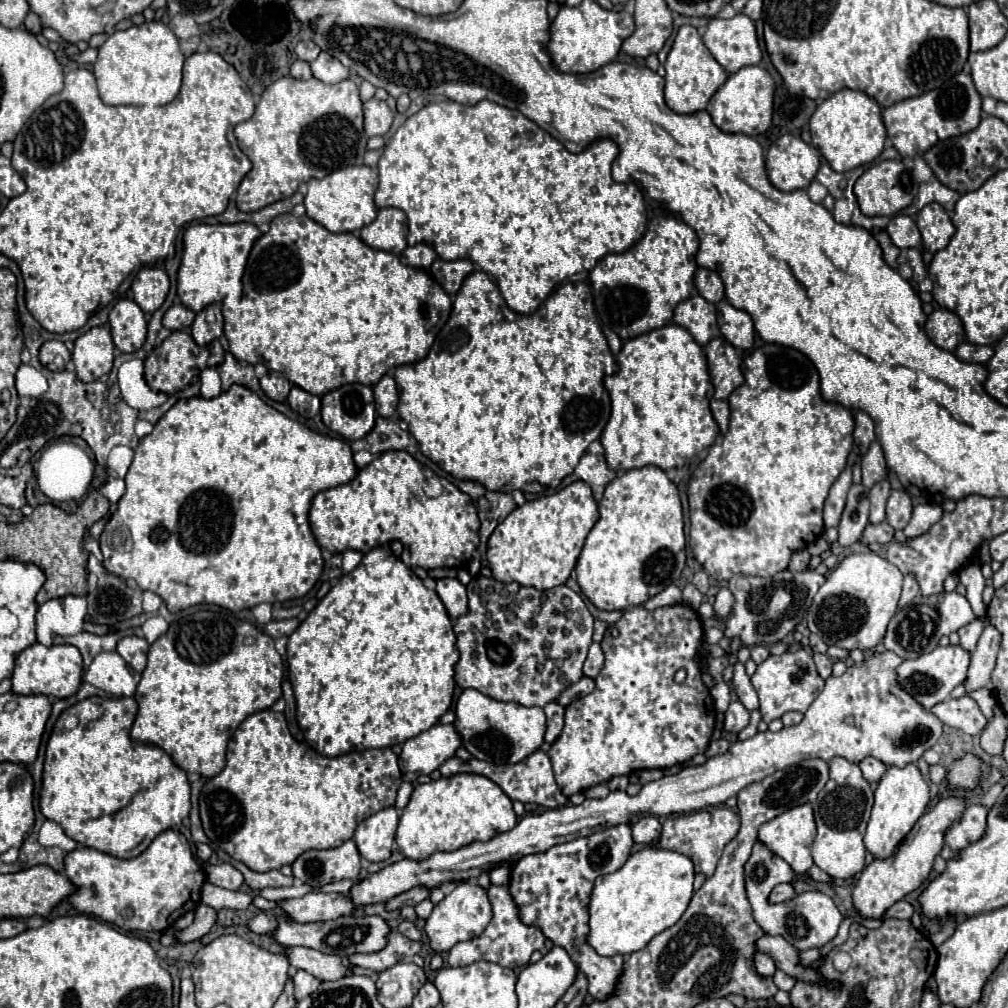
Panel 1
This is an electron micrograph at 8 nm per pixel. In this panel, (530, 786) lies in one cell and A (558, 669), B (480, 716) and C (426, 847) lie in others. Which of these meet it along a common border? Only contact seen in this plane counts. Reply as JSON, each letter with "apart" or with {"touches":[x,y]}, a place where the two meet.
{"A":"apart","B":{"touches":[505,763]},"C":{"touches":[483,776]}}

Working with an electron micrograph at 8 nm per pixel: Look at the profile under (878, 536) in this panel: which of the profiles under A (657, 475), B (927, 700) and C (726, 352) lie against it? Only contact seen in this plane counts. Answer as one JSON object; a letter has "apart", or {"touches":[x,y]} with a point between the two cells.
{"A":"apart","B":"apart","C":"apart"}

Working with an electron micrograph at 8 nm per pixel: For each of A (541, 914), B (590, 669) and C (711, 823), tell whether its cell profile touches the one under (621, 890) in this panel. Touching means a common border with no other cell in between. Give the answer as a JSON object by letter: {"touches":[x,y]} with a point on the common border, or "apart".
{"A":{"touches":[588,914]},"B":"apart","C":{"touches":[679,854]}}

